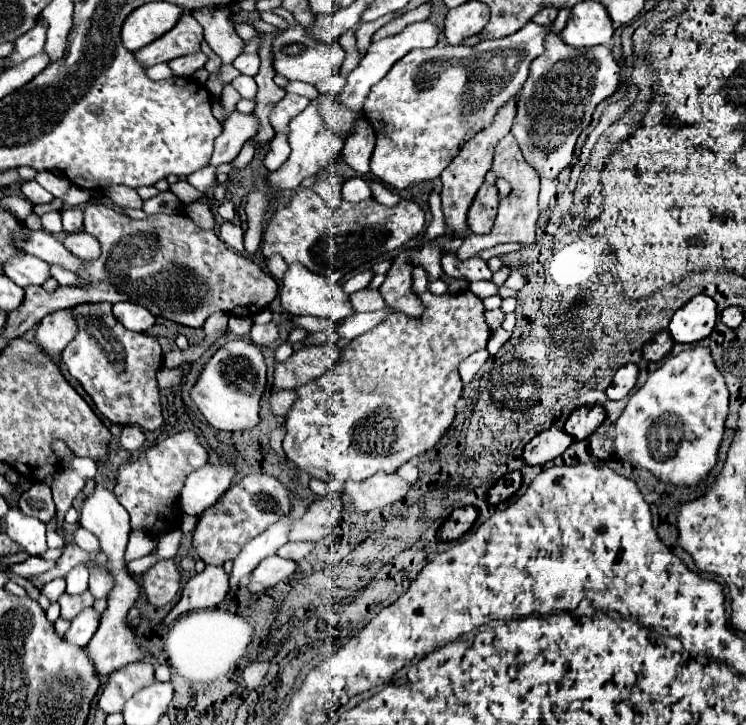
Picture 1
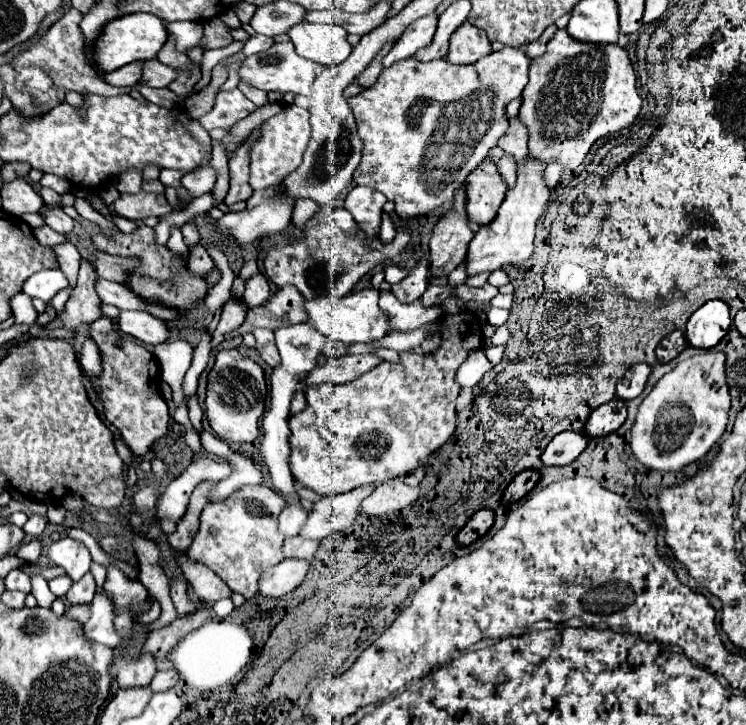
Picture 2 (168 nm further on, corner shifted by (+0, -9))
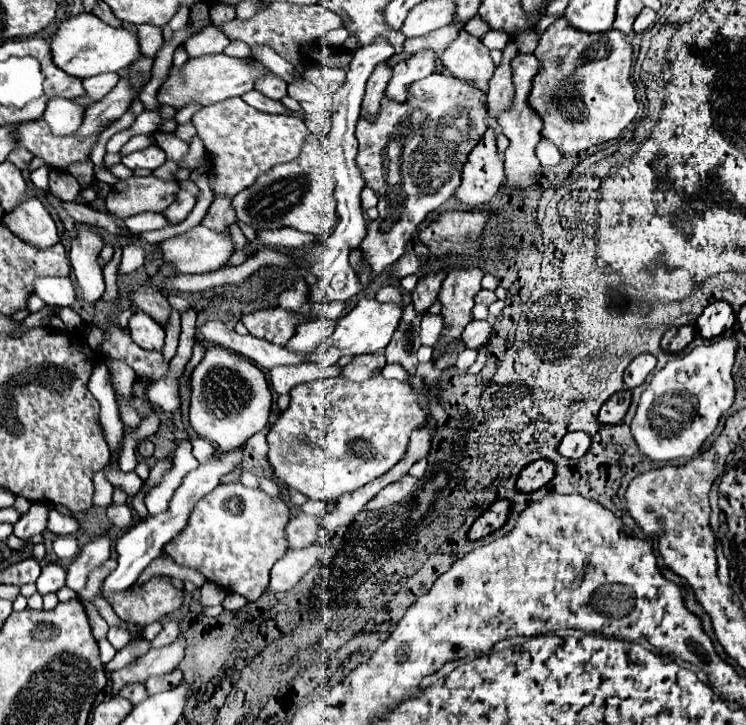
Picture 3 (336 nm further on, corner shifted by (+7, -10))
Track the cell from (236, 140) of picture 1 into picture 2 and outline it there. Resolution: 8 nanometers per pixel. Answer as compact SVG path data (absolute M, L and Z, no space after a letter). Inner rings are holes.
M212 165L206 169L196 169L192 173L186 173L180 183L192 197L200 197L200 195L212 191L212 187L216 183L216 171Z

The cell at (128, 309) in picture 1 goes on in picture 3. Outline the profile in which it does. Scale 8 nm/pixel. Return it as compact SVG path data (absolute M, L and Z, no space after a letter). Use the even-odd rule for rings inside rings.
M137 312L129 318L129 336L135 344L139 344L145 350L161 350L165 330L147 314Z

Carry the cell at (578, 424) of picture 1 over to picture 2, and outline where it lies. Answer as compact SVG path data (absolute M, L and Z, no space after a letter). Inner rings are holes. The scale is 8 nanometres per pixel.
M612 399L592 411L590 419L586 421L584 433L588 433L590 437L614 433L626 421L626 417L628 417L626 403L622 399Z

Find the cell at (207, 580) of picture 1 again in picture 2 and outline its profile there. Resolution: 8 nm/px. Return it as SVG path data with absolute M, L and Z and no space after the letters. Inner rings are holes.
M204 607L196 613L192 613L190 617L178 617L172 625L160 629L160 631L154 631L148 635L140 655L144 653L150 653L154 659L166 659L168 653L172 651L172 647L184 637L188 635L190 631L198 629L206 619L208 619L208 613L210 613L210 607Z

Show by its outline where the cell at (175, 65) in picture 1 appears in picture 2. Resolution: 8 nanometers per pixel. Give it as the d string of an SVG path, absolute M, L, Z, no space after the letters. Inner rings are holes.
M150 59L142 65L142 77L140 77L140 85L148 85L148 87L168 87L170 81L174 81L176 71L168 65L162 65L158 59Z

